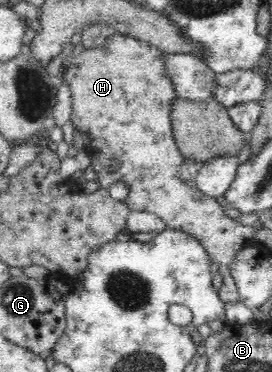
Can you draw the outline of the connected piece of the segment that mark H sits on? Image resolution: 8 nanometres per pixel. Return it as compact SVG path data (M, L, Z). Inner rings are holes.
M120 32L113 38L107 38L100 46L86 47L84 52L73 58L65 70L72 97L70 120L76 129L88 133L91 144L87 154L92 158L92 168L98 175L96 182L101 189L108 190L116 182L128 184L129 193L124 202L131 211L156 214L166 222L167 228L184 231L198 240L208 251L211 262L218 263L219 273L224 277L219 288L220 297L225 304L238 304L240 293L230 275L228 265L236 258L236 254L254 243L256 229L252 225L244 226L236 219L226 216L226 212L215 199L207 198L194 183L183 181L181 178L180 168L186 159L181 154L172 128L172 104L179 96L176 94L175 82L168 74L163 54L148 41ZM112 158L120 160L122 164L122 168L116 174L106 172Z

